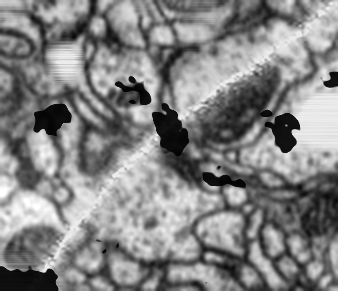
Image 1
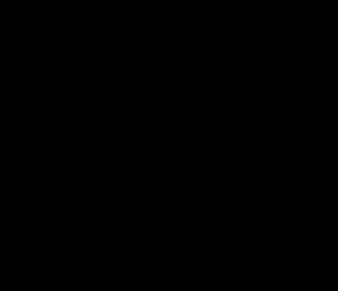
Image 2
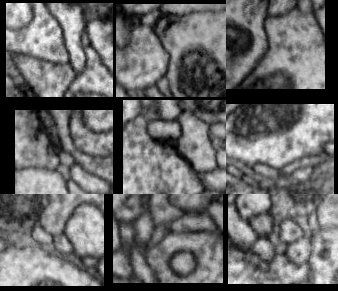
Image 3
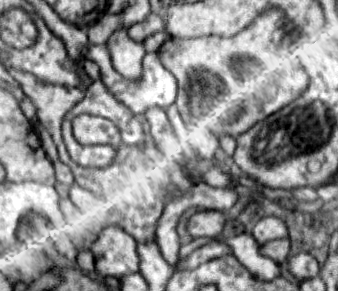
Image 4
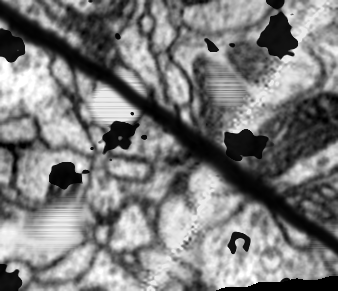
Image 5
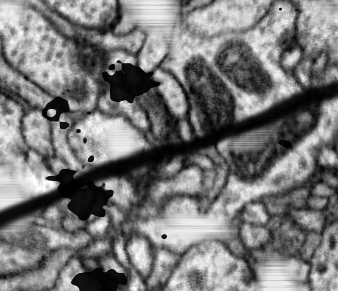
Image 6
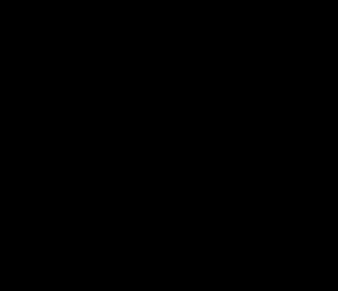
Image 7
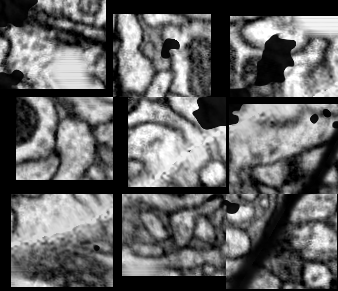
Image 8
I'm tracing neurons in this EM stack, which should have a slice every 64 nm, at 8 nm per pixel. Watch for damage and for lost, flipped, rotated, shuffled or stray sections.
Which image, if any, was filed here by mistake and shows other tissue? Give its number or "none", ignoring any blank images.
none

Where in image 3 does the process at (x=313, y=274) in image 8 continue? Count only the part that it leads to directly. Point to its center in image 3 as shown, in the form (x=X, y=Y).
(x=290, y=232)

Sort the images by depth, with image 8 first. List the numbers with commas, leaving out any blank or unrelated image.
8, 6, 5, 4, 3, 1

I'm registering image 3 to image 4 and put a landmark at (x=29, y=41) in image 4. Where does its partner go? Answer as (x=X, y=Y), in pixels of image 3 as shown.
(x=22, y=20)

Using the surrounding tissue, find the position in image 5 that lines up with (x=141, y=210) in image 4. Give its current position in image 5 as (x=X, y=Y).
(x=167, y=179)

